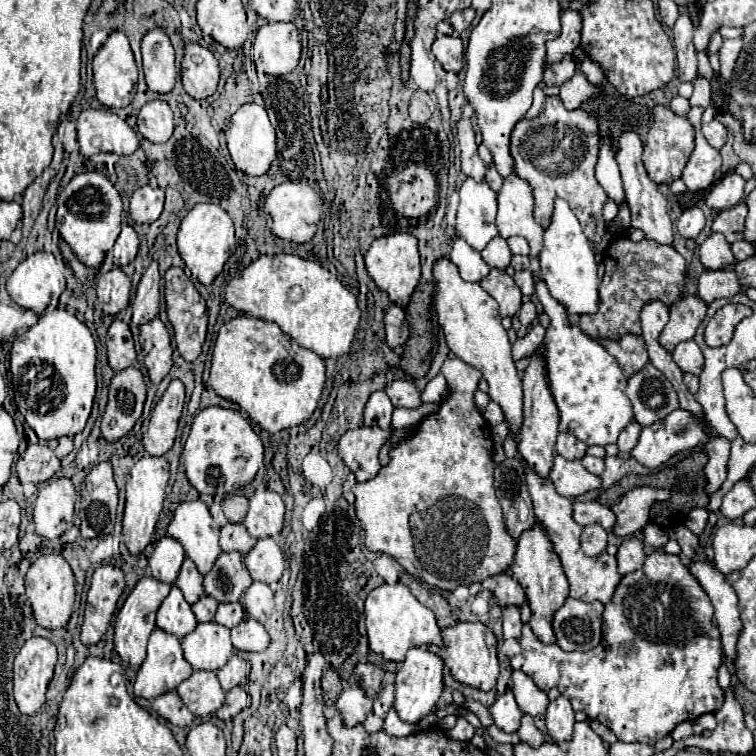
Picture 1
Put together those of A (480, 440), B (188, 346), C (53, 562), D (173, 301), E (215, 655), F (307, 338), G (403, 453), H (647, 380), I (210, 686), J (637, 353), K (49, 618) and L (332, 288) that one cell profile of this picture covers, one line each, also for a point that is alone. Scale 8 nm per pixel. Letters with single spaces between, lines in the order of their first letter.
A G
B D
C K
E
F L
H
I
J

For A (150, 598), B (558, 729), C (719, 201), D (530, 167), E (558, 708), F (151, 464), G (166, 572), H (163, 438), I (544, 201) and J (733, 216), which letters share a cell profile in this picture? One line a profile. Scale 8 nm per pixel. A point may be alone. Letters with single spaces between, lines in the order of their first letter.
A
B E
C
D I
F
G
H
J

